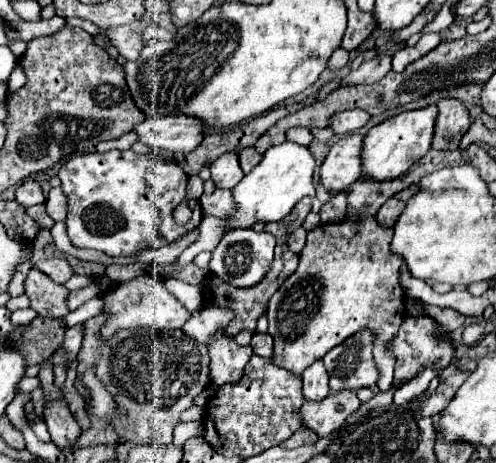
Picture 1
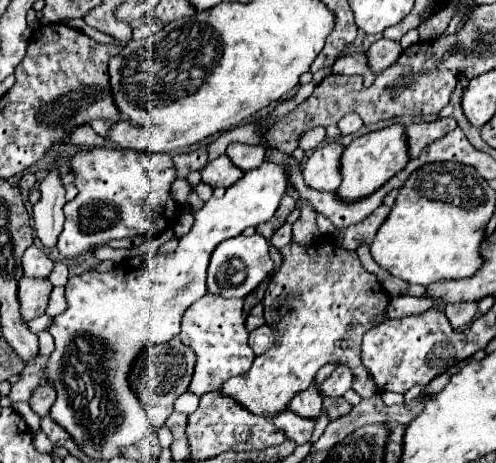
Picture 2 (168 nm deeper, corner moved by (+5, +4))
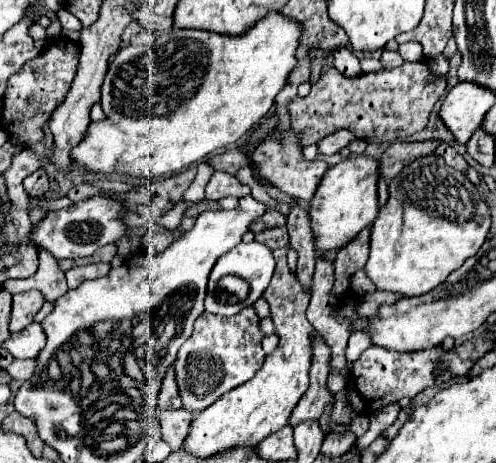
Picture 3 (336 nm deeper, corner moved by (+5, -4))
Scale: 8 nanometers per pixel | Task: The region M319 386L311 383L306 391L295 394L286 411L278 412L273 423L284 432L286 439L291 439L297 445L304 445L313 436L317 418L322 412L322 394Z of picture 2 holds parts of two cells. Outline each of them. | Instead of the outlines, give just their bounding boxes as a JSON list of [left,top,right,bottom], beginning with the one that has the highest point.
[[288,383,322,419],[273,409,317,445]]

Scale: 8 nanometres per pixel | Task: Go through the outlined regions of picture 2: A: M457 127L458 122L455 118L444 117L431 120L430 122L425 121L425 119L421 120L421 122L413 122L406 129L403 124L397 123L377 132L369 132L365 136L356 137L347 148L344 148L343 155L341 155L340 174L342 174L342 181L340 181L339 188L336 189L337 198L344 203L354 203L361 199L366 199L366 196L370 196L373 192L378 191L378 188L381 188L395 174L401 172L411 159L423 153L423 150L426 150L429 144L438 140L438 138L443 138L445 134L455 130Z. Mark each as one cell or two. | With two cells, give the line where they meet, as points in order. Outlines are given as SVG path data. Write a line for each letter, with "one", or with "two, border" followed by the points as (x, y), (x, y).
A: two, border (406, 129), (407, 152), (411, 158)

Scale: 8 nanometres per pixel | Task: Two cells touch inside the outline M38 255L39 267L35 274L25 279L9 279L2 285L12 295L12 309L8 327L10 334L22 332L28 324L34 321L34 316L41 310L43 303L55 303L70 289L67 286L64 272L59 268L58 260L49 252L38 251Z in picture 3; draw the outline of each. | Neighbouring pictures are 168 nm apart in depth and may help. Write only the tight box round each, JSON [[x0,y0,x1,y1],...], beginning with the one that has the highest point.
[[2,251,69,302],[9,289,43,334]]

